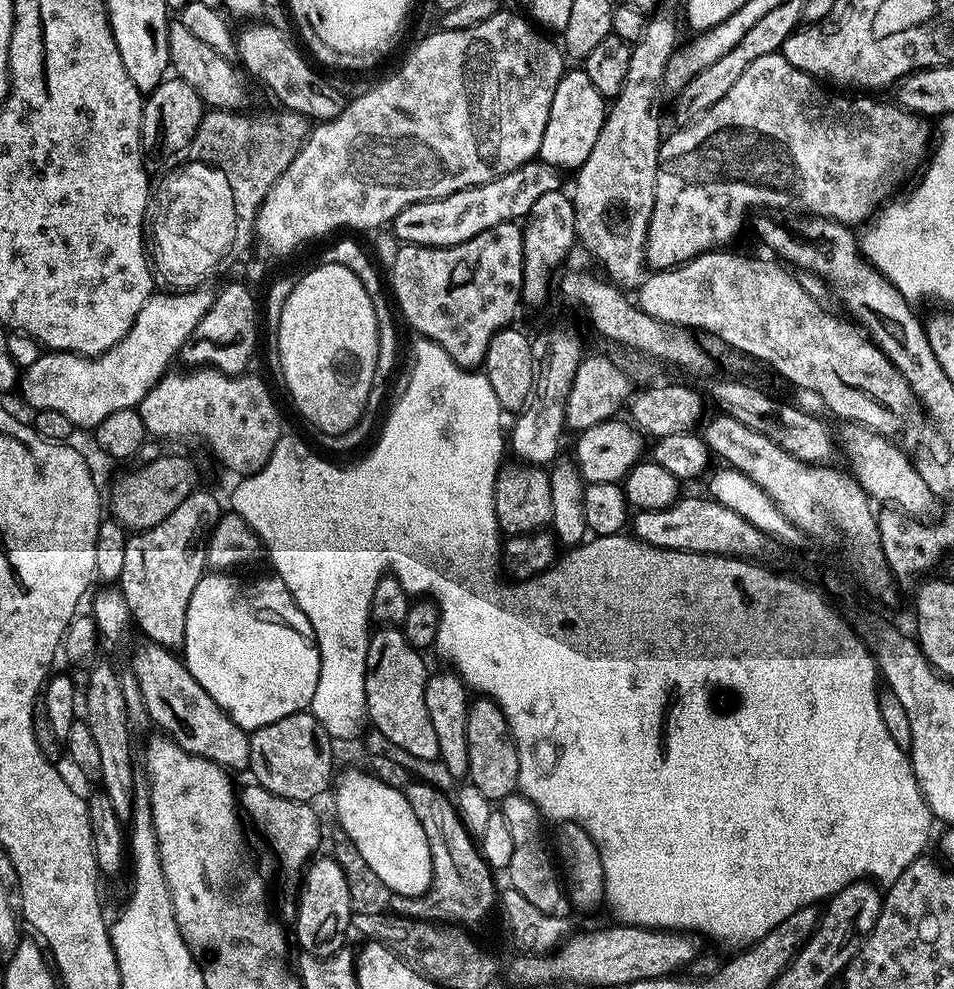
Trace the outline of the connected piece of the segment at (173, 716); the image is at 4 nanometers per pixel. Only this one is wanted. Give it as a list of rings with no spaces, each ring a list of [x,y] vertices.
[[[141,642],[132,656],[131,675],[142,694],[147,719],[157,724],[159,731],[172,739],[182,750],[198,758],[206,758],[225,770],[248,768],[249,733],[237,726],[228,714],[198,686],[194,674],[184,665],[173,649],[151,642]]]

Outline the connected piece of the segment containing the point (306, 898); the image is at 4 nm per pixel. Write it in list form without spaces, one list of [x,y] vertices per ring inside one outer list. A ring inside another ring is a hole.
[[[331,854],[317,855],[302,873],[302,883],[298,888],[299,892],[300,901],[296,904],[296,936],[294,932],[295,943],[296,940],[300,943],[301,949],[299,951],[309,956],[333,956],[335,952],[345,947],[347,940],[344,939],[347,938],[348,934],[350,935],[352,927],[352,899],[350,898],[346,874],[343,873],[342,866]]]

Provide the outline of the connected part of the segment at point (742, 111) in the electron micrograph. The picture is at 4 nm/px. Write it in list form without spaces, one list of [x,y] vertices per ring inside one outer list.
[[[765,51],[762,58],[754,58],[750,62],[750,66],[746,66],[746,70],[742,70],[742,78],[738,78],[738,82],[734,82],[734,86],[730,86],[726,90],[726,94],[722,94],[722,98],[718,98],[708,110],[696,117],[695,120],[675,129],[676,196],[660,196],[660,198],[654,196],[654,210],[650,218],[648,237],[644,247],[644,259],[647,267],[652,270],[676,268],[678,265],[700,256],[703,252],[720,250],[731,245],[728,243],[743,230],[744,226],[746,228],[746,217],[753,210],[785,208],[786,211],[798,212],[797,214],[825,216],[826,219],[836,220],[847,226],[859,225],[893,191],[891,188],[895,186],[899,176],[904,176],[907,172],[912,171],[915,173],[921,167],[930,148],[928,128],[924,125],[927,123],[921,117],[901,108],[895,102],[883,104],[882,101],[875,100],[872,96],[875,95],[841,94],[839,91],[829,90],[816,77],[806,75],[802,70],[798,70],[798,66],[790,66],[790,62],[786,62],[786,58],[779,52]]]

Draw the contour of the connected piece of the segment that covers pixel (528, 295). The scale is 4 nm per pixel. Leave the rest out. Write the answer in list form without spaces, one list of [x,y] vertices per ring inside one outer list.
[[[559,190],[548,194],[543,194],[542,198],[535,200],[534,206],[530,207],[528,215],[522,220],[522,231],[524,234],[524,281],[522,282],[521,301],[532,308],[539,304],[544,304],[548,300],[548,287],[553,287],[554,272],[552,276],[552,267],[555,264],[563,265],[564,259],[568,256],[568,251],[577,247],[576,239],[576,219],[574,218],[574,206],[572,197],[567,191]]]

